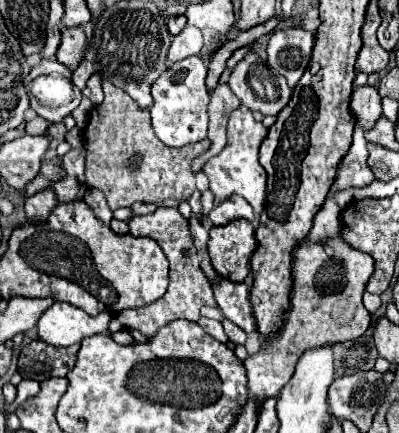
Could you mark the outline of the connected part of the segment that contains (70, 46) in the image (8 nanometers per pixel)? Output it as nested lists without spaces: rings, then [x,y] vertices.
[[[82,26],[76,28],[62,28],[62,42],[56,52],[56,60],[68,68],[76,68],[84,58],[88,46],[88,38]]]

